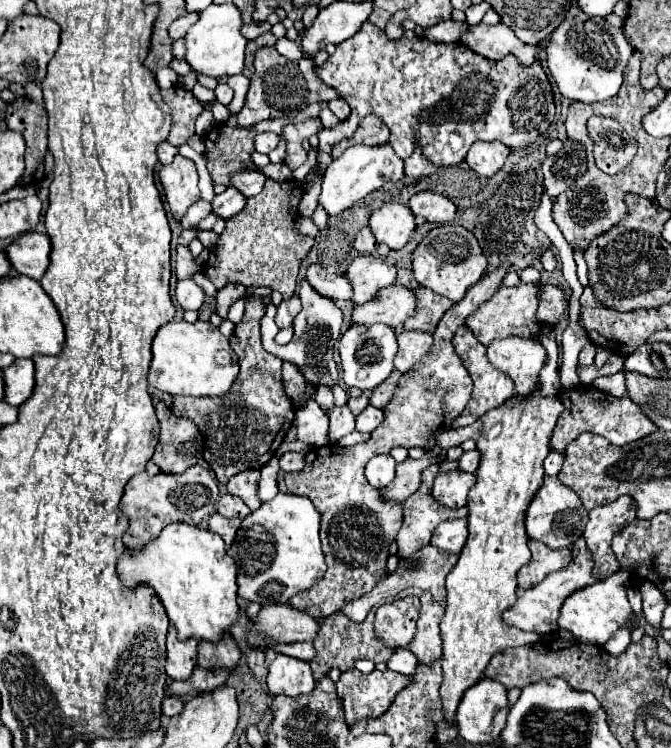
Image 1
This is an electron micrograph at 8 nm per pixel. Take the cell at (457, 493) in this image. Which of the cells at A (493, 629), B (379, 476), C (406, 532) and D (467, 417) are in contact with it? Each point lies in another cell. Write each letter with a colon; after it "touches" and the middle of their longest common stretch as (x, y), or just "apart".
A: touches (470, 490)
B: apart
C: touches (439, 502)
D: apart

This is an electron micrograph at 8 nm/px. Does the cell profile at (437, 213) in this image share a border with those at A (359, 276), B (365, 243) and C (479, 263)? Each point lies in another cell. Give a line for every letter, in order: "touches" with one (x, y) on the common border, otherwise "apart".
A: apart
B: apart
C: touches (441, 223)

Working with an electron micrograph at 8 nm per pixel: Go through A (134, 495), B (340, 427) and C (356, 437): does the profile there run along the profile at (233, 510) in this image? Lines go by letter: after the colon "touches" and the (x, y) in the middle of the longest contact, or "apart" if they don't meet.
A: touches (216, 503)
B: apart
C: apart

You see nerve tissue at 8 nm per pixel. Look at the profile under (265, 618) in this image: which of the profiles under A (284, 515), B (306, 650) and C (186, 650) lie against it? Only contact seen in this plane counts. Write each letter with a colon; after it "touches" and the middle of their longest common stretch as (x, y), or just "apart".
A: touches (274, 604)
B: touches (289, 642)
C: apart

